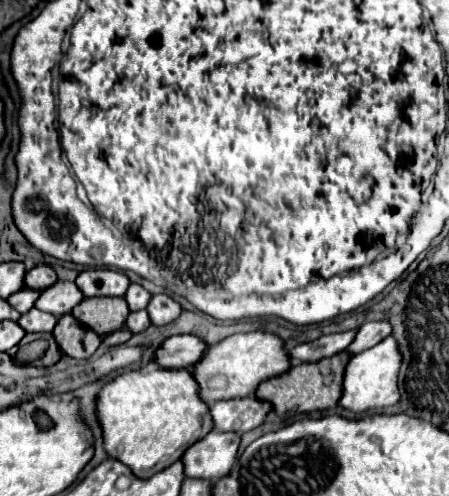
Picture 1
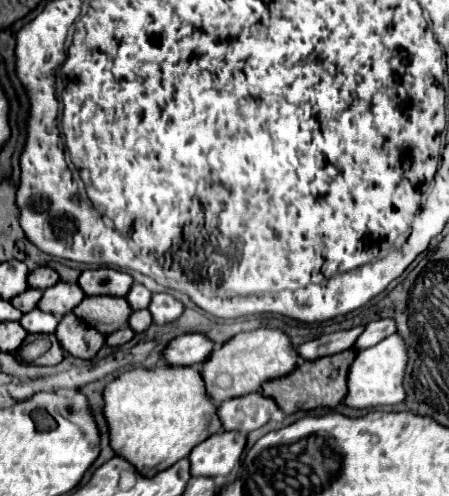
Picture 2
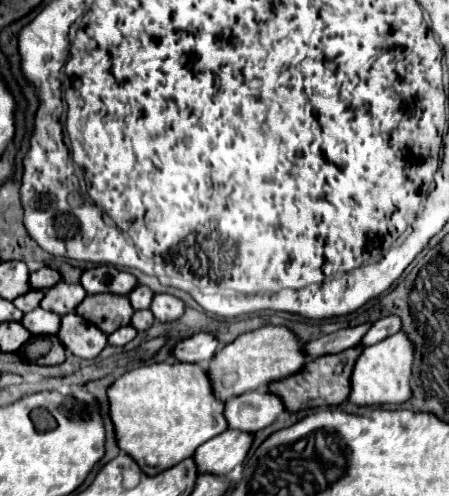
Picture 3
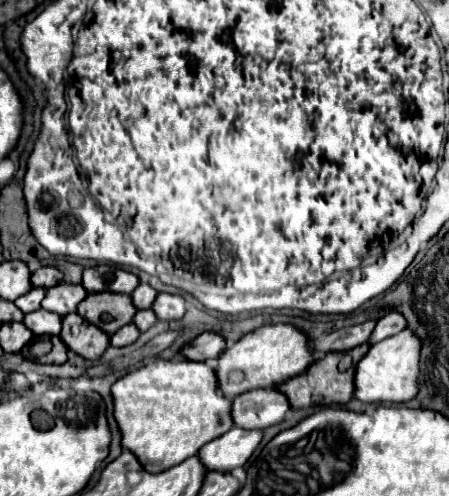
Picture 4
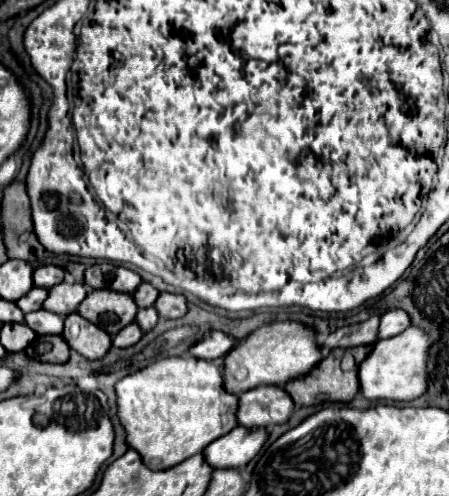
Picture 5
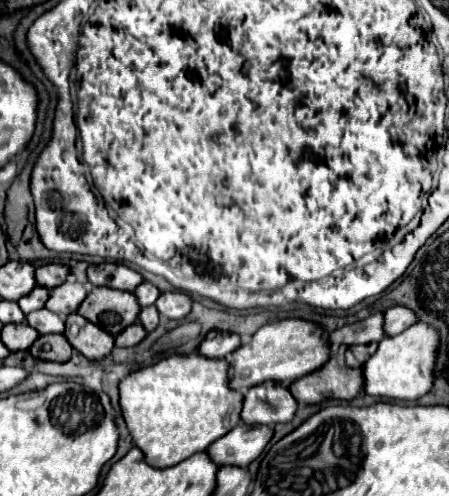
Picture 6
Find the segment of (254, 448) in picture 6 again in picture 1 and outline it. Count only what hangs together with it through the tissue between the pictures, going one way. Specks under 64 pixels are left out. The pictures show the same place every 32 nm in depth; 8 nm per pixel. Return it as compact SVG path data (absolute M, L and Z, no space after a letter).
M210 432L184 452L180 462L188 478L218 480L230 472L236 462L236 450L240 436L234 432Z

